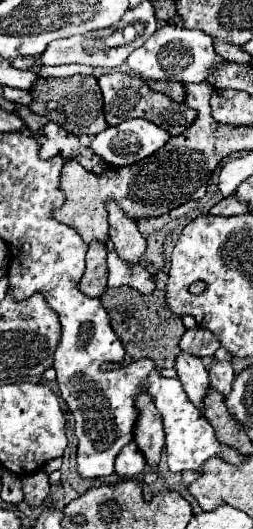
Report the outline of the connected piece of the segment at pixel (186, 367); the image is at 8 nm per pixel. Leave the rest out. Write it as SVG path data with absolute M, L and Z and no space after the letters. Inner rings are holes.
M181 353L177 357L175 369L177 369L179 381L183 383L187 395L189 395L189 401L203 413L205 411L203 399L207 397L209 387L211 387L209 385L209 371L205 369L205 365L201 363L199 357L189 355L189 353Z

